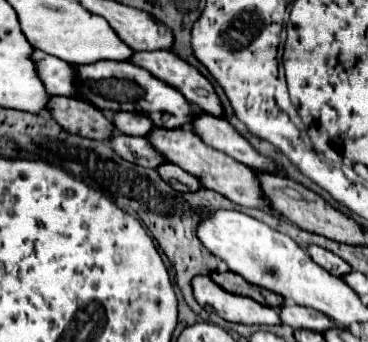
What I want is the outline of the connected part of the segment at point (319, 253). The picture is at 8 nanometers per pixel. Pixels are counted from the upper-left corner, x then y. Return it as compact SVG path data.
M308 246L308 254L310 254L310 258L318 264L318 266L322 266L324 270L328 270L330 274L334 274L334 276L344 276L344 274L348 274L352 268L340 258L340 256L336 256L336 254L332 254L332 252L328 252L328 250L324 250L324 248L320 248L320 246Z

